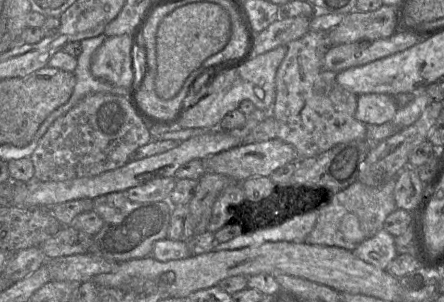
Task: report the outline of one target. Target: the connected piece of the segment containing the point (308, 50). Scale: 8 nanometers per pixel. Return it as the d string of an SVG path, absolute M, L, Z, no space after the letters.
M308 31L303 37L291 41L279 65L276 77L276 97L270 111L280 124L282 141L292 145L297 152L297 160L309 158L334 147L337 144L366 139L366 124L355 118L358 95L340 86L337 73L324 70L324 55L327 51L327 32Z

